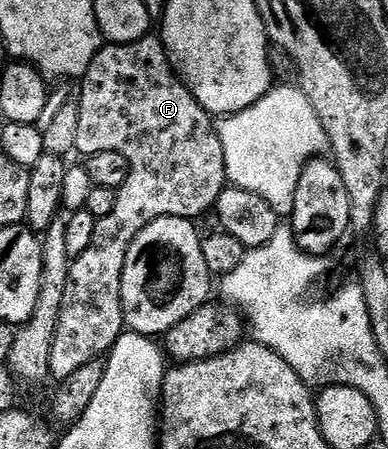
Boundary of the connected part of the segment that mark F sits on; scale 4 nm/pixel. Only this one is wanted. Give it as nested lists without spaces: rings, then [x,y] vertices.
[[[148,34],[130,44],[106,43],[95,54],[79,84],[81,100],[77,104],[79,138],[76,151],[88,158],[99,154],[99,150],[116,150],[127,158],[127,162],[131,162],[131,174],[127,174],[127,182],[117,189],[115,210],[111,210],[107,218],[97,221],[91,246],[87,246],[83,254],[72,257],[67,290],[63,294],[63,310],[59,314],[59,326],[51,346],[49,375],[57,382],[71,378],[71,374],[87,366],[87,362],[100,360],[112,352],[117,339],[126,331],[121,283],[127,250],[137,235],[151,226],[151,222],[164,216],[196,221],[197,216],[204,212],[212,213],[217,207],[219,194],[227,186],[223,142],[217,133],[214,117],[199,106],[184,79],[174,73],[160,35]]]

